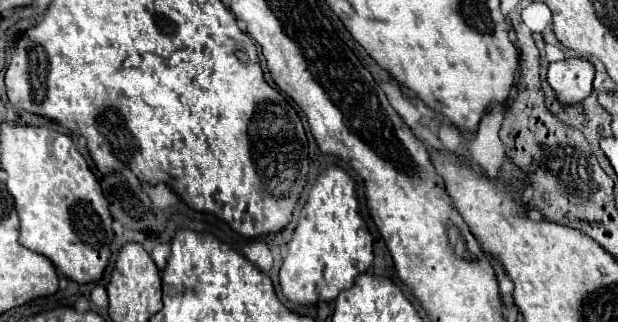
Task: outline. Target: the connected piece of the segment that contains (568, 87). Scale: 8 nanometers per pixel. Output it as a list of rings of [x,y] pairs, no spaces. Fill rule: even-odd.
[[[564,59],[550,63],[548,83],[562,105],[576,105],[592,93],[594,65],[586,59]]]

